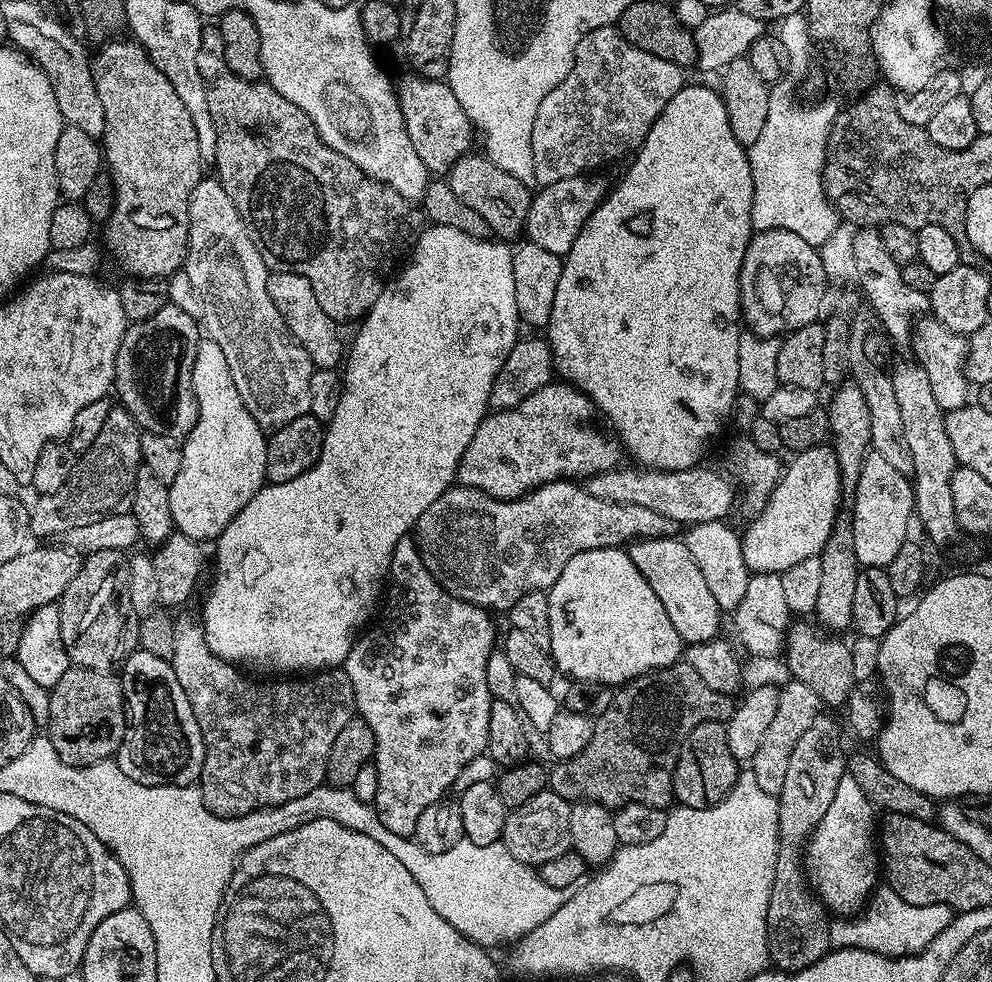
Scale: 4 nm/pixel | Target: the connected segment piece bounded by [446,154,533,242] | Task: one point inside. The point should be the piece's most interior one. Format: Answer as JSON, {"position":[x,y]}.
{"position":[502,199]}

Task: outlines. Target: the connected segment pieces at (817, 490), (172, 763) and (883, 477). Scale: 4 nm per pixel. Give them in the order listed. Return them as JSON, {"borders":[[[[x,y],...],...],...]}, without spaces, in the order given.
{"borders":[[[[827,443],[791,457],[764,508],[742,532],[742,554],[749,573],[785,572],[802,558],[819,556],[841,511],[840,471],[835,451]]],[[[143,650],[132,651],[123,661],[118,679],[124,691],[128,715],[124,740],[114,757],[122,774],[143,784],[173,784],[183,788],[195,785],[204,765],[204,732],[194,718],[194,710],[190,710],[190,698],[186,698],[186,690],[182,690],[182,685],[178,683],[178,674],[174,674],[171,660],[163,660],[158,658],[158,654]]],[[[869,451],[864,460],[860,484],[856,489],[854,497],[854,514],[852,521],[852,533],[854,534],[854,546],[856,560],[861,567],[867,568],[886,568],[898,554],[899,547],[903,546],[908,539],[910,532],[908,528],[915,511],[915,487],[911,479],[902,471],[895,469],[893,465],[882,454]]]]}

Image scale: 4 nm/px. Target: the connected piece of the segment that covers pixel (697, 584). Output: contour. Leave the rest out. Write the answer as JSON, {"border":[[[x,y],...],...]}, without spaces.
{"border":[[[667,535],[656,536],[653,540],[637,540],[627,549],[628,557],[634,566],[638,566],[642,578],[650,582],[650,590],[658,594],[662,610],[666,610],[670,623],[674,625],[674,630],[678,630],[685,645],[717,639],[721,635],[722,619],[718,602],[714,602],[714,594],[710,594],[706,578],[702,578],[702,570],[698,570],[698,562],[694,562],[683,539],[672,539]]]}

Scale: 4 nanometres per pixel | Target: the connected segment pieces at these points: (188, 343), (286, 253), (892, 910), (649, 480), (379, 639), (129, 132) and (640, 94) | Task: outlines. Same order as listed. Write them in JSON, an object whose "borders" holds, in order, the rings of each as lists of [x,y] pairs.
{"borders":[[[[171,303],[158,310],[158,314],[154,314],[149,320],[138,320],[127,325],[116,355],[114,392],[115,395],[120,395],[119,403],[136,419],[143,431],[169,436],[177,442],[183,441],[190,434],[200,409],[194,394],[192,375],[201,339],[202,328],[198,321]]],[[[205,27],[198,46],[198,74],[202,74],[206,102],[210,102],[210,114],[218,134],[215,175],[226,194],[230,194],[266,266],[273,272],[302,274],[302,278],[314,286],[318,306],[322,306],[332,320],[359,321],[389,283],[392,267],[399,265],[416,247],[426,227],[423,211],[413,201],[404,200],[398,190],[369,178],[350,158],[338,154],[338,150],[330,150],[330,146],[322,142],[314,122],[310,122],[294,102],[286,102],[282,94],[271,90],[260,92],[257,81],[238,78],[238,74],[226,66],[219,27]]],[[[880,886],[873,891],[859,914],[851,918],[836,918],[829,923],[828,943],[833,949],[857,948],[883,956],[916,956],[924,952],[953,919],[953,909],[945,904],[914,906],[898,898],[893,888]]],[[[620,466],[613,471],[600,472],[597,476],[587,477],[587,492],[594,498],[602,498],[610,502],[646,506],[646,510],[654,510],[670,518],[676,526],[724,520],[727,512],[734,508],[738,500],[738,492],[733,481],[727,475],[719,476],[712,468],[697,466],[677,472],[657,472],[655,468],[643,466],[624,467]]],[[[411,535],[402,537],[394,550],[390,569],[390,584],[391,588],[393,584],[392,592],[396,595],[392,600],[392,605],[385,610],[384,617],[380,621],[377,619],[353,644],[350,654],[344,660],[342,670],[352,683],[359,719],[368,723],[374,734],[374,763],[378,774],[378,794],[374,801],[374,807],[378,818],[382,822],[382,826],[386,826],[386,830],[391,830],[393,834],[399,836],[412,838],[416,835],[418,818],[422,814],[422,810],[426,810],[426,806],[430,806],[434,802],[445,799],[447,792],[444,791],[455,785],[458,774],[462,774],[464,767],[468,763],[474,762],[474,758],[485,755],[490,734],[490,706],[493,702],[490,687],[486,682],[486,666],[488,656],[497,647],[498,632],[496,636],[496,628],[492,625],[491,618],[488,617],[491,615],[485,609],[479,608],[477,604],[467,604],[465,600],[459,600],[457,596],[452,596],[449,592],[444,591],[444,587],[425,568],[424,560],[420,556],[420,549],[417,548],[415,539]]],[[[113,38],[107,41],[97,52],[100,53],[94,56],[92,73],[94,74],[94,86],[98,90],[98,99],[102,102],[102,110],[106,114],[106,126],[102,137],[102,156],[106,161],[107,171],[110,173],[116,187],[114,210],[110,214],[108,221],[106,221],[105,228],[108,229],[104,232],[105,241],[103,240],[103,243],[106,245],[108,252],[109,250],[112,251],[113,258],[120,263],[121,270],[129,277],[145,276],[151,280],[168,278],[172,273],[181,271],[188,259],[188,207],[190,206],[190,194],[194,190],[196,183],[202,179],[202,172],[200,172],[202,161],[198,150],[198,133],[194,130],[194,118],[190,118],[186,106],[182,106],[182,98],[178,98],[174,86],[170,86],[170,82],[166,82],[166,74],[162,74],[162,70],[158,70],[158,66],[154,66],[154,62],[148,57],[148,52],[141,44],[136,43],[131,38]]],[[[619,27],[590,30],[590,34],[578,42],[576,57],[566,78],[556,89],[550,90],[538,106],[536,123],[540,126],[548,123],[549,128],[545,132],[540,130],[535,133],[533,158],[536,184],[543,186],[562,182],[562,178],[591,173],[591,168],[600,168],[611,160],[631,157],[646,138],[650,126],[654,126],[662,114],[666,102],[670,102],[670,98],[685,87],[684,72],[681,65],[658,58],[646,50],[638,50],[638,46],[626,42]]]]}

